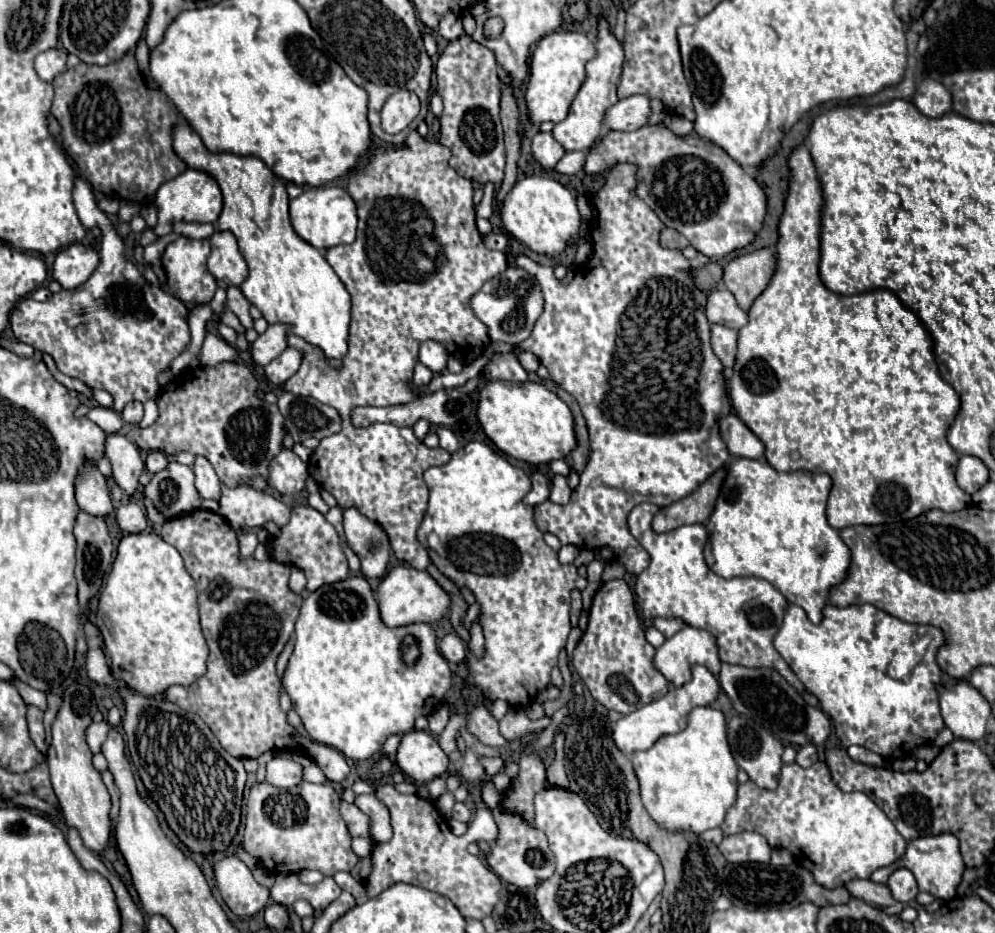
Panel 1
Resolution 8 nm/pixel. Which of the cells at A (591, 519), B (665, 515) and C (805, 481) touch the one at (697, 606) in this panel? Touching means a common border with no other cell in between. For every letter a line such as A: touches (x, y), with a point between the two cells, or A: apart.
A: touches (635, 538)
B: touches (670, 530)
C: touches (737, 576)

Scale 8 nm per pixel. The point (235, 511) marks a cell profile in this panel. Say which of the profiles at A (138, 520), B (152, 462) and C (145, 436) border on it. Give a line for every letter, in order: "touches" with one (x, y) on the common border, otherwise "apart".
A: apart
B: apart
C: touches (244, 483)

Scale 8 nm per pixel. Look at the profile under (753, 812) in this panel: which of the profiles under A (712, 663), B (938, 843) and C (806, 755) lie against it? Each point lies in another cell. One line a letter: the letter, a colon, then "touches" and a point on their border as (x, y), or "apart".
A: apart
B: touches (892, 862)
C: touches (805, 767)

